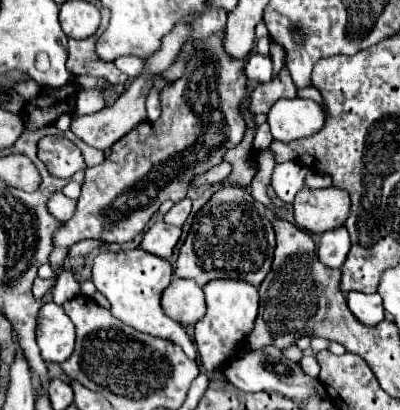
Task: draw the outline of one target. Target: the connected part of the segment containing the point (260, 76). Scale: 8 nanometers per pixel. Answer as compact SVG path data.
M251 52L245 62L245 76L253 82L267 82L273 76L273 64L271 56L263 56L259 52Z

